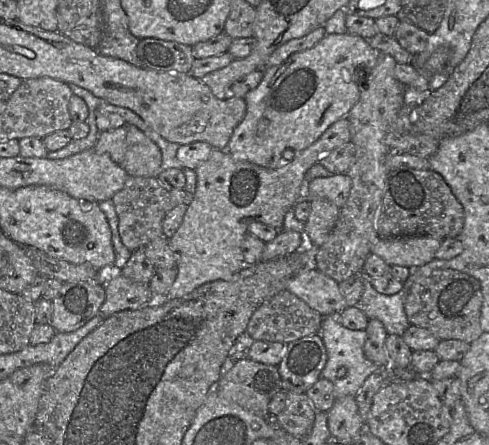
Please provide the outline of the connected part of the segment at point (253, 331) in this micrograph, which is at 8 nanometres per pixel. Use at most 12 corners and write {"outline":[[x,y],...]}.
{"outline":[[284,290],[250,317],[254,341],[318,334],[323,316]]}

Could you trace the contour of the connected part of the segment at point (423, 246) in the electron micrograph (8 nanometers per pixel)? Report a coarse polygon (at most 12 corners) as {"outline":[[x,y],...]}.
{"outline":[[431,236],[376,239],[371,250],[390,266],[419,267],[435,259]]}

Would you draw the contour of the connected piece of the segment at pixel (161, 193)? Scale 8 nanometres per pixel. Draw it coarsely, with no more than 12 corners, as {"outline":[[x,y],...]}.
{"outline":[[129,176],[111,198],[123,245],[143,249],[184,190]]}

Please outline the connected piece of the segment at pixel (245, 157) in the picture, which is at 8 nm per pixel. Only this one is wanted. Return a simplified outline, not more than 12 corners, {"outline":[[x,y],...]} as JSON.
{"outline":[[326,34],[265,68],[226,148],[291,163],[360,98],[381,54]]}

